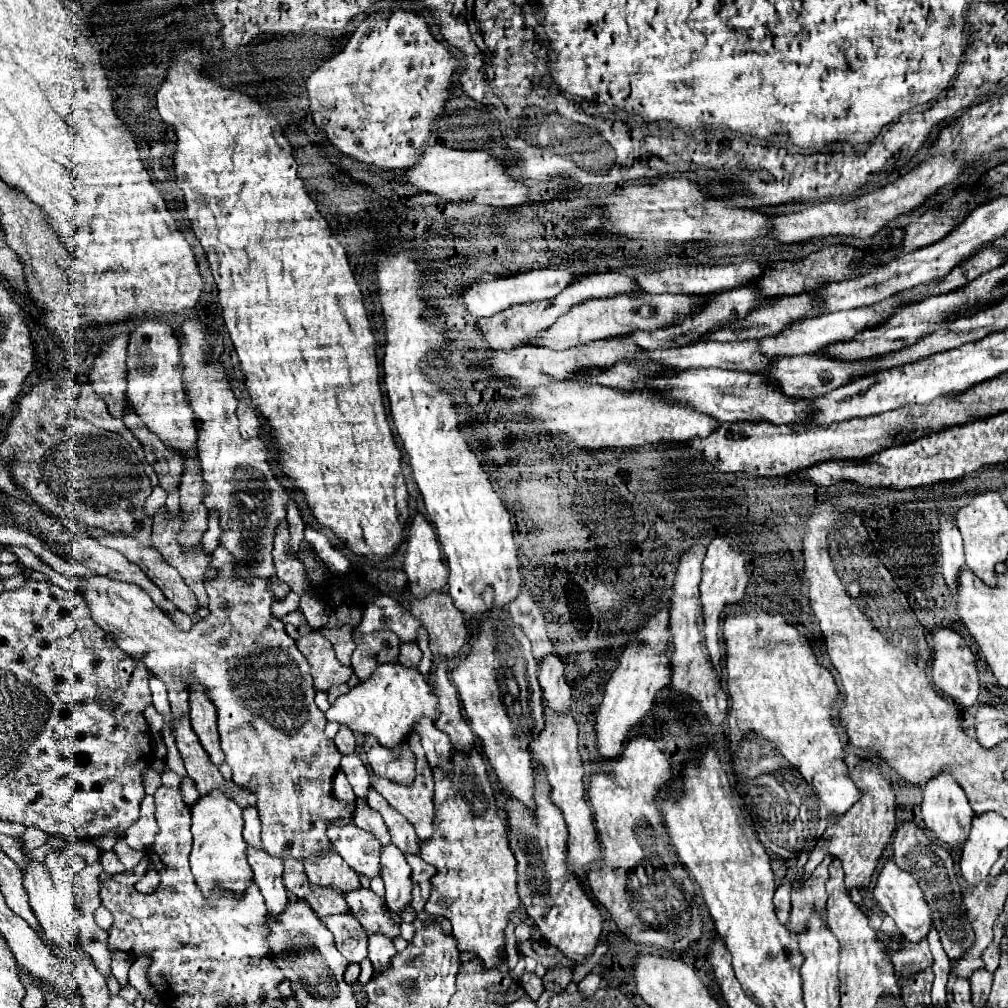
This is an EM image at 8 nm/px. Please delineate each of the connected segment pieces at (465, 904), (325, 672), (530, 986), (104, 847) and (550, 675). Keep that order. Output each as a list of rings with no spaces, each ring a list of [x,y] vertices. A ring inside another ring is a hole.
[[[452,748],[452,770],[442,770],[440,766],[432,768],[434,774],[434,836],[430,840],[420,842],[420,854],[428,864],[436,868],[432,876],[432,894],[424,906],[424,912],[444,916],[452,924],[452,934],[458,938],[460,950],[474,952],[484,960],[486,968],[496,966],[498,958],[504,954],[506,938],[504,928],[508,924],[508,914],[514,912],[520,904],[516,894],[516,860],[508,846],[506,828],[502,818],[498,816],[496,798],[492,792],[492,784],[486,772],[486,762],[482,760],[476,748],[472,750],[456,750]]]
[[[310,630],[308,634],[300,636],[296,640],[296,646],[312,666],[312,678],[316,690],[328,690],[334,684],[350,680],[352,668],[336,660],[330,640],[324,638],[320,630]]]
[[[525,972],[520,984],[533,1001],[537,1001],[542,994],[542,980],[534,973]]]
[[[107,834],[97,839],[92,839],[92,843],[96,845],[102,851],[112,850],[114,844],[118,841],[118,837],[115,834]]]
[[[548,654],[538,664],[538,682],[544,690],[548,706],[556,712],[566,712],[570,708],[570,686],[564,676],[564,662],[558,654]]]

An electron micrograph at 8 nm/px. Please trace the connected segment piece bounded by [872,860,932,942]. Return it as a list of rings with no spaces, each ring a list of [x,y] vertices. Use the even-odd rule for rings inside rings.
[[[892,860],[884,862],[882,870],[878,872],[872,896],[878,902],[878,906],[882,908],[882,912],[888,914],[896,922],[896,926],[904,934],[904,938],[908,938],[912,942],[918,942],[920,938],[924,938],[928,934],[930,922],[932,922],[930,920],[930,908],[928,908],[928,902],[924,900],[924,894],[918,886],[916,878],[908,870],[898,868]]]

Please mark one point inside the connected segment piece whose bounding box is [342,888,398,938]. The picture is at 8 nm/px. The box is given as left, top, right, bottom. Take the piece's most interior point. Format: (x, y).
(367, 908)

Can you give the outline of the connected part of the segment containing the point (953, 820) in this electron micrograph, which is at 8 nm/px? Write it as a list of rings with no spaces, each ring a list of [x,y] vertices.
[[[942,772],[942,774],[936,774],[934,778],[930,778],[926,784],[924,784],[924,800],[922,800],[922,820],[926,824],[928,830],[934,832],[934,836],[948,844],[950,848],[952,846],[962,846],[964,840],[968,838],[968,830],[970,830],[970,822],[972,822],[972,808],[968,804],[968,798],[962,790],[962,786],[956,782],[956,778],[950,774],[950,772]]]

